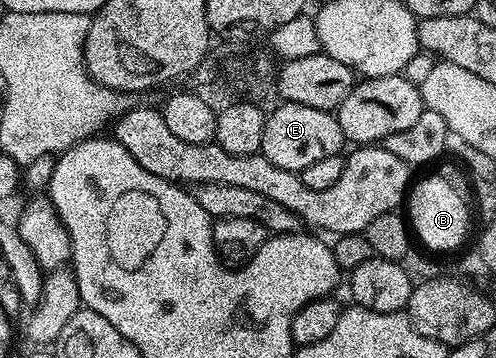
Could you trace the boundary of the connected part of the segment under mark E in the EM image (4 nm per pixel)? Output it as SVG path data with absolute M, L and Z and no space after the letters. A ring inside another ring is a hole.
M289 101L279 103L275 110L267 113L261 153L269 159L269 163L285 171L299 174L309 167L309 163L317 163L317 159L339 153L342 145L345 145L345 138L334 112Z

